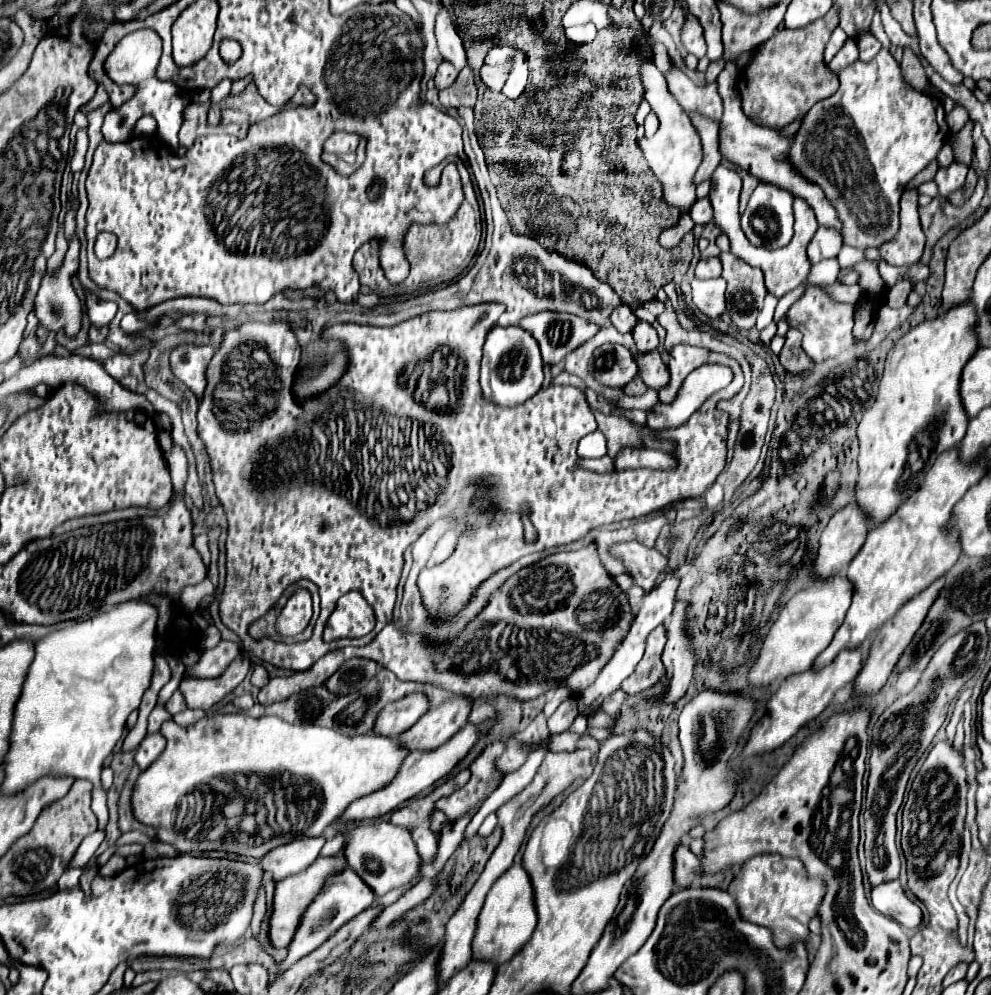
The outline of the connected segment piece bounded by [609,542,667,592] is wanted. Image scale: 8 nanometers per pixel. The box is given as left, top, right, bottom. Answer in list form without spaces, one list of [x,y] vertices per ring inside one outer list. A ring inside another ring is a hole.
[[[639,542],[613,544],[609,554],[623,562],[625,572],[633,578],[633,584],[641,586],[645,592],[649,592],[649,580],[655,580],[667,566],[667,558],[659,550],[647,548]]]

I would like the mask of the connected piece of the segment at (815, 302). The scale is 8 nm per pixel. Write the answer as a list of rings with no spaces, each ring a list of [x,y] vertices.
[[[807,288],[805,296],[789,308],[787,322],[791,328],[797,328],[803,334],[803,350],[817,364],[837,358],[847,346],[857,344],[849,330],[849,304],[829,298],[821,288]]]

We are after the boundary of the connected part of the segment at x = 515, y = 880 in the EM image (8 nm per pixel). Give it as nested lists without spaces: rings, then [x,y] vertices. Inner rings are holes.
[[[517,862],[503,876],[497,878],[497,882],[491,886],[491,890],[487,894],[485,906],[479,914],[477,934],[473,940],[473,956],[491,960],[495,964],[509,960],[529,940],[535,924],[537,924],[537,912],[535,912],[531,878],[529,878],[527,870]]]

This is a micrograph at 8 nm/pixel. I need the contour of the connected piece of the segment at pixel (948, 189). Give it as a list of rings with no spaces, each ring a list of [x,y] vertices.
[[[953,162],[947,168],[939,168],[939,172],[935,176],[935,182],[939,186],[939,194],[945,198],[947,194],[959,190],[963,186],[963,182],[965,182],[967,172],[969,172],[969,166],[961,164],[961,162]]]

